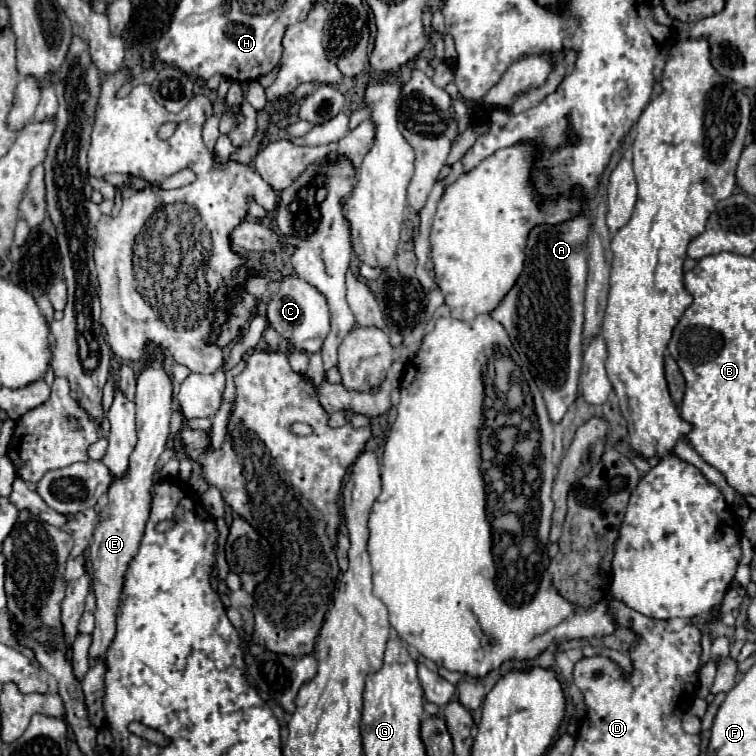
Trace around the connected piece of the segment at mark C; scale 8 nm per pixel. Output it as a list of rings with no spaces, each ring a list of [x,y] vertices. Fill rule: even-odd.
[[[286,276],[280,282],[278,292],[272,296],[272,300],[268,304],[266,318],[268,318],[268,324],[282,338],[286,338],[290,344],[294,344],[294,348],[308,352],[308,354],[318,352],[322,348],[324,338],[330,332],[330,312],[328,312],[324,294],[298,276]]]

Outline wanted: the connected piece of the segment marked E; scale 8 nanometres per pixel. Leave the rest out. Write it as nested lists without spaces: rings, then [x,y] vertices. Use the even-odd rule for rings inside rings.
[[[148,358],[146,366],[138,374],[138,390],[136,390],[136,432],[138,444],[130,456],[130,470],[124,478],[114,480],[106,504],[100,510],[100,522],[94,530],[94,538],[90,544],[90,562],[92,562],[92,590],[96,594],[96,628],[92,632],[90,658],[104,658],[116,636],[116,614],[120,606],[120,594],[124,588],[124,574],[140,548],[140,540],[144,536],[144,526],[150,514],[150,486],[152,474],[158,462],[158,456],[166,448],[168,440],[168,424],[172,416],[172,380],[164,370],[164,364],[156,358]]]

